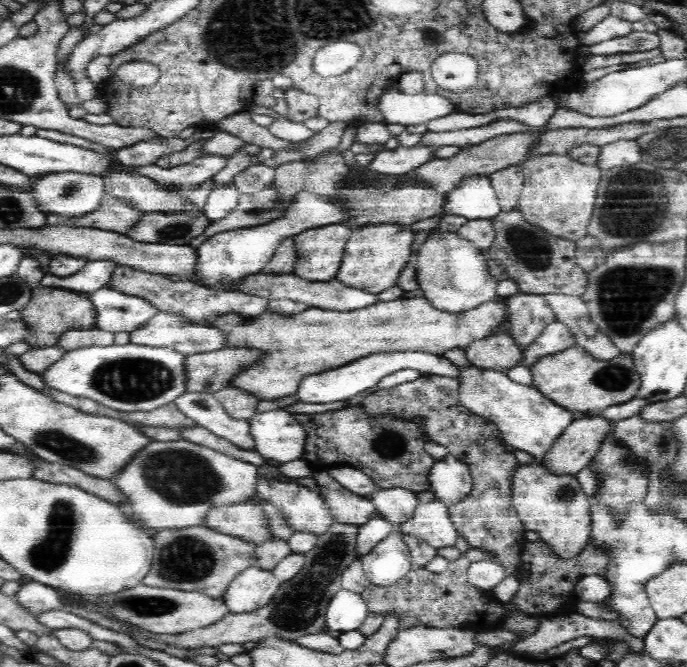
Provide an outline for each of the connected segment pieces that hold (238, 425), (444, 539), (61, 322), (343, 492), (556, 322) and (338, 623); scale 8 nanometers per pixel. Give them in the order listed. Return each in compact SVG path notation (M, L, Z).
M184 393L176 398L176 403L186 415L196 419L200 426L206 427L210 432L230 439L244 449L255 448L254 435L250 431L252 418L238 419L230 415L213 393Z
M439 501L421 504L415 518L397 526L397 529L420 538L438 552L455 548L459 540L457 529L449 518L447 506Z
M37 287L31 290L32 298L20 311L20 321L27 328L23 341L32 348L57 346L58 339L63 332L72 329L87 329L94 326L94 305L88 296L75 292L58 289Z
M323 472L317 474L316 477L319 484L318 491L326 498L327 504L331 506L331 510L342 524L362 527L372 520L381 517L379 508L370 497L355 494L353 490L343 486L332 473Z
M554 319L546 323L540 334L535 336L525 348L522 364L530 369L546 356L567 351L576 345L572 327L560 319Z
M344 588L334 594L325 609L328 628L340 632L359 628L370 616L361 595Z

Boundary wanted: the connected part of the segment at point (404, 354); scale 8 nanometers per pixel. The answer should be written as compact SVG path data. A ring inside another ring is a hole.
M380 351L373 352L364 356L348 361L338 368L308 376L298 388L297 399L302 402L334 402L348 398L373 384L382 380L384 376L404 370L404 368L413 368L421 373L434 373L450 375L455 378L455 366L443 355L432 354L424 351Z

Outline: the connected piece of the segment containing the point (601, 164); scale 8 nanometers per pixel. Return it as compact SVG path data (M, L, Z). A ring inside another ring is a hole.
M616 140L601 146L600 154L595 165L601 171L611 168L627 167L640 161L640 149L636 147L636 140Z

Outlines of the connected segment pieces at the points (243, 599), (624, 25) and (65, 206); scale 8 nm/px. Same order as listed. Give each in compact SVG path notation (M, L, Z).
M255 566L236 576L222 598L232 613L254 612L272 602L281 583L271 571Z
M608 14L602 20L598 20L598 24L588 27L586 31L578 31L577 34L579 36L579 45L590 46L590 44L598 44L598 42L626 36L632 31L632 22L619 18L614 14Z
M64 172L36 179L32 194L47 213L81 215L99 205L104 179L90 174Z

